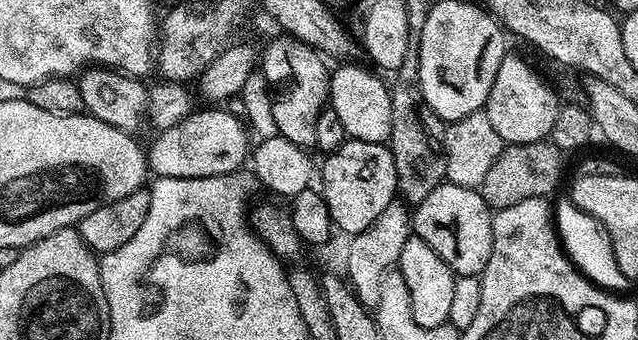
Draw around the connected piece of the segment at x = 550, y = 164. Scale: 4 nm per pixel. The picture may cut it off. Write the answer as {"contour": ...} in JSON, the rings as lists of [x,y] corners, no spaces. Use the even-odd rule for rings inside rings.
{"contour":[[[548,139],[526,144],[505,144],[499,158],[495,158],[491,170],[487,170],[483,177],[480,194],[493,210],[515,206],[515,202],[523,202],[526,198],[552,197],[552,192],[561,180],[561,159],[561,149]]]}

